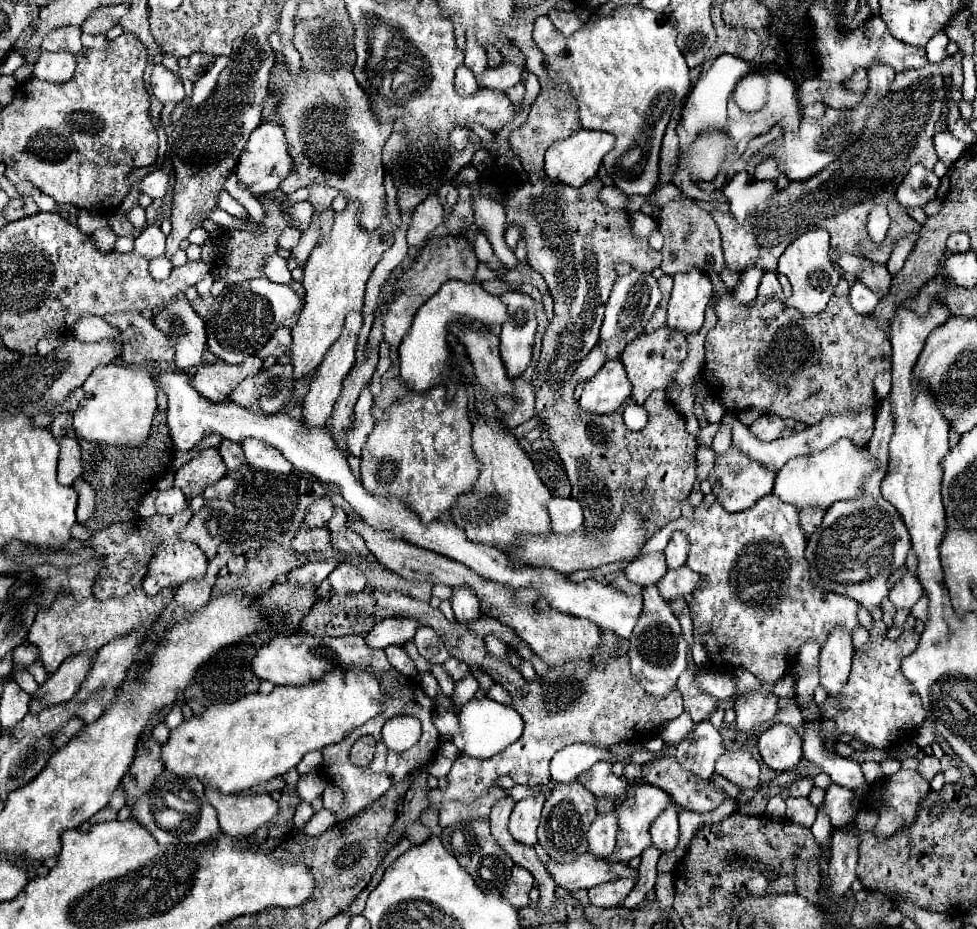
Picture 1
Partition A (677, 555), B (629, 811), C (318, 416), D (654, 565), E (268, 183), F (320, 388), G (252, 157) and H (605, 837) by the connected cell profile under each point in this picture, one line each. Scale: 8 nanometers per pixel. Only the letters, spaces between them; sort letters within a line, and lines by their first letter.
A
B
C F
D
E G
H

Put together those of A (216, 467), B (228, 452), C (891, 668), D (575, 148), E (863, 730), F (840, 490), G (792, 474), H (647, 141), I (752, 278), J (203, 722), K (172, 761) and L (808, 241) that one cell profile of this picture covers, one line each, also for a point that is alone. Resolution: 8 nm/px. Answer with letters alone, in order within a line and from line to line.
A
B
C E
D
F G
H
I
J K
L

